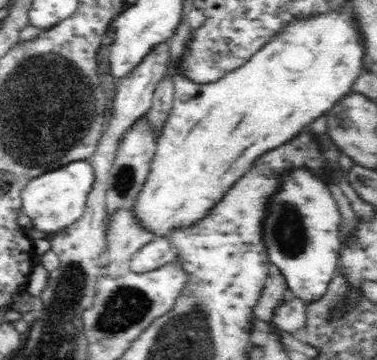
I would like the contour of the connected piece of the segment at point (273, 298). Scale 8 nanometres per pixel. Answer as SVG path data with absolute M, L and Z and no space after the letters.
M282 271L276 272L272 278L268 279L266 288L258 300L258 307L255 309L255 316L266 322L268 326L278 328L274 323L274 316L277 314L277 309L284 307L286 298L291 298L292 292L286 283L286 277L282 275Z

